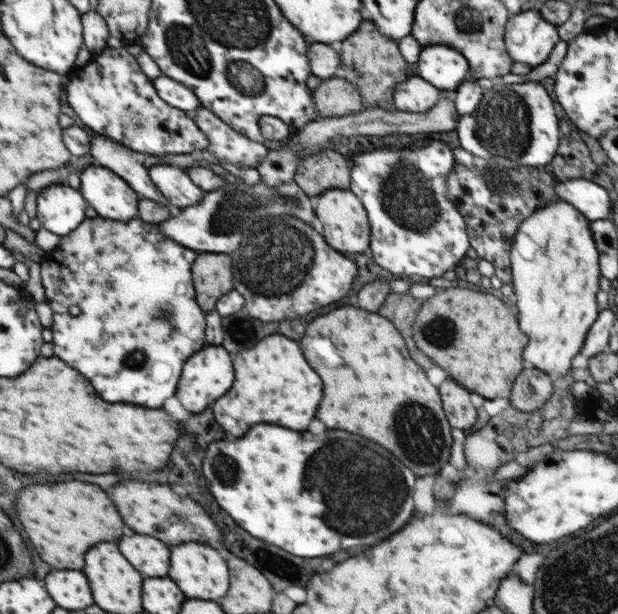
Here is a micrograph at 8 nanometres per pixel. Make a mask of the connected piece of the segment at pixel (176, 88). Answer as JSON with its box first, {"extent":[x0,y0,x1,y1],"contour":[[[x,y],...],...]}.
{"extent":[153,75,202,119],"contour":[[[160,75],[153,82],[158,96],[164,102],[174,108],[183,110],[189,118],[194,119],[196,109],[202,107],[202,102],[198,100],[198,97],[190,88],[186,88],[182,82],[176,82],[166,75]]]}

